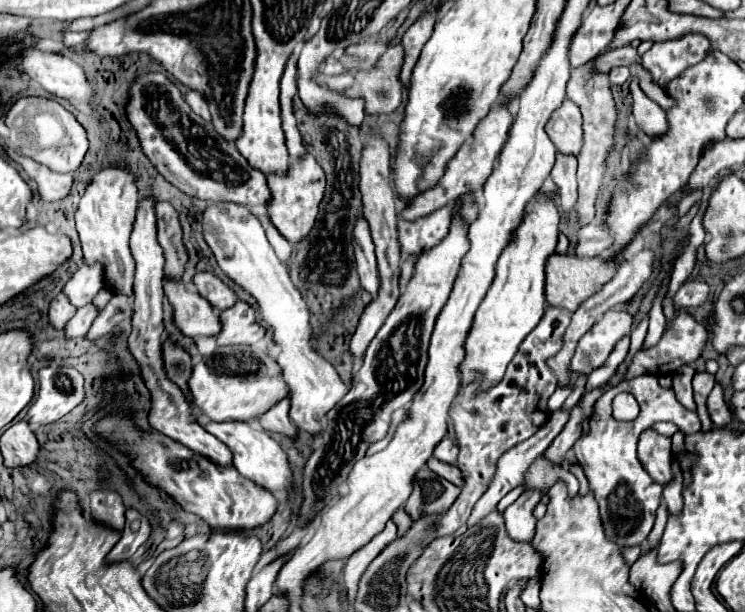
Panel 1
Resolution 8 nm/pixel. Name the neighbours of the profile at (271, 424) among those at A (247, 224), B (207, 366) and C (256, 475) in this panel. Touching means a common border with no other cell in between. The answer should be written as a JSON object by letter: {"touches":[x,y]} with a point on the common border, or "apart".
{"A":{"touches":[293,423]},"B":{"touches":[269,408]},"C":{"touches":[263,429]}}

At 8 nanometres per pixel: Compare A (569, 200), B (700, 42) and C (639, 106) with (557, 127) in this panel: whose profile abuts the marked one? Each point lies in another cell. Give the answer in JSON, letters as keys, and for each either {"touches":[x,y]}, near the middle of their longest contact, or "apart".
{"A":{"touches":[566,155]},"B":"apart","C":"apart"}

